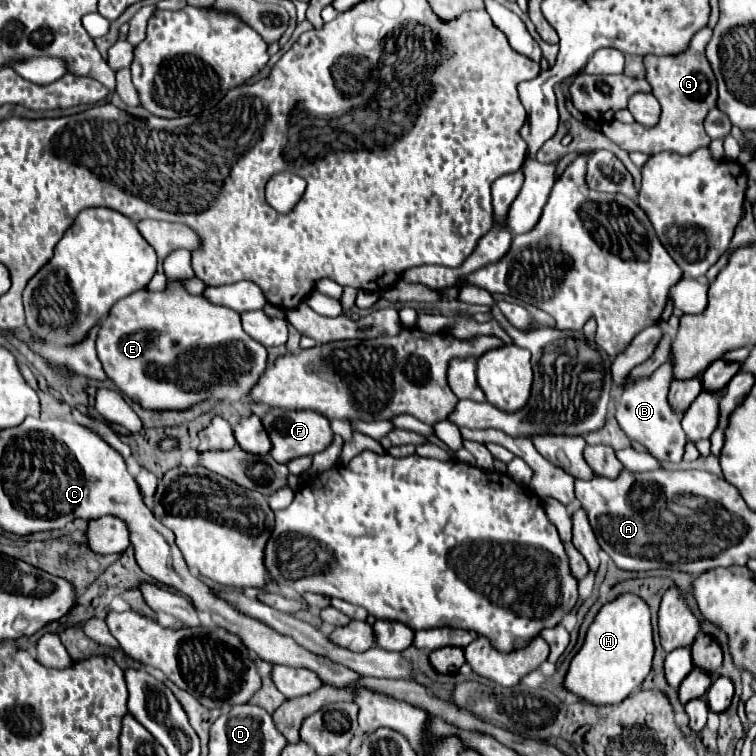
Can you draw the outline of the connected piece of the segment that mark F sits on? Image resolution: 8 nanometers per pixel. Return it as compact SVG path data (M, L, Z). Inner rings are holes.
M270 408L262 418L262 426L268 432L268 438L272 442L272 450L270 456L280 462L280 464L288 464L294 458L300 456L308 456L308 454L316 454L322 452L330 442L332 442L332 428L328 424L328 420L318 414L318 412L310 412L310 410L282 410L282 408Z

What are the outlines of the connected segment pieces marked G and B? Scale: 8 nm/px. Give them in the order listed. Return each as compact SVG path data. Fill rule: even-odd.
M706 26L694 34L688 48L680 54L670 56L644 56L646 80L656 94L662 112L660 120L654 126L642 126L640 122L622 124L618 120L602 124L602 134L616 142L626 152L644 152L648 156L658 154L662 150L672 150L678 154L690 154L702 146L710 144L710 136L704 132L704 118L710 108L716 106L716 80L714 72L704 56L704 48L712 36L712 30Z
M672 354L662 366L660 366L652 376L638 378L632 384L628 382L622 396L614 400L614 416L624 434L630 440L636 440L648 448L648 452L656 460L666 460L666 462L682 462L684 456L684 446L688 444L686 434L682 432L680 426L680 416L672 412L668 406L666 394L672 382Z

